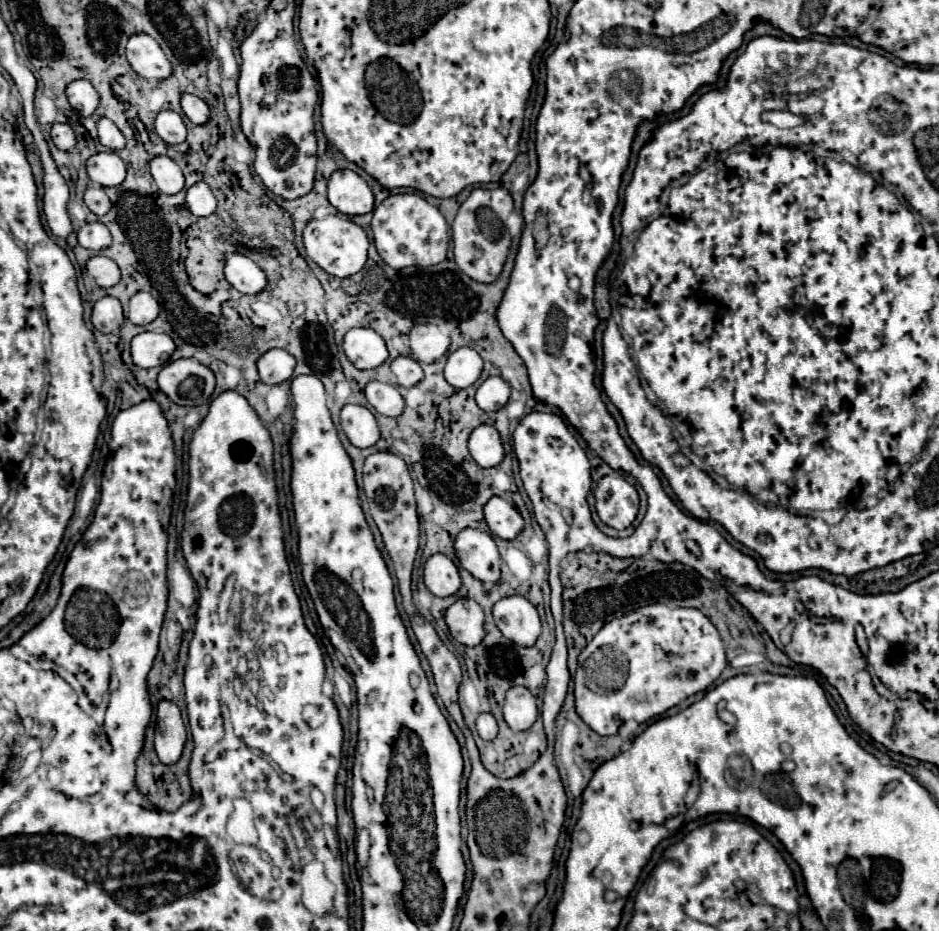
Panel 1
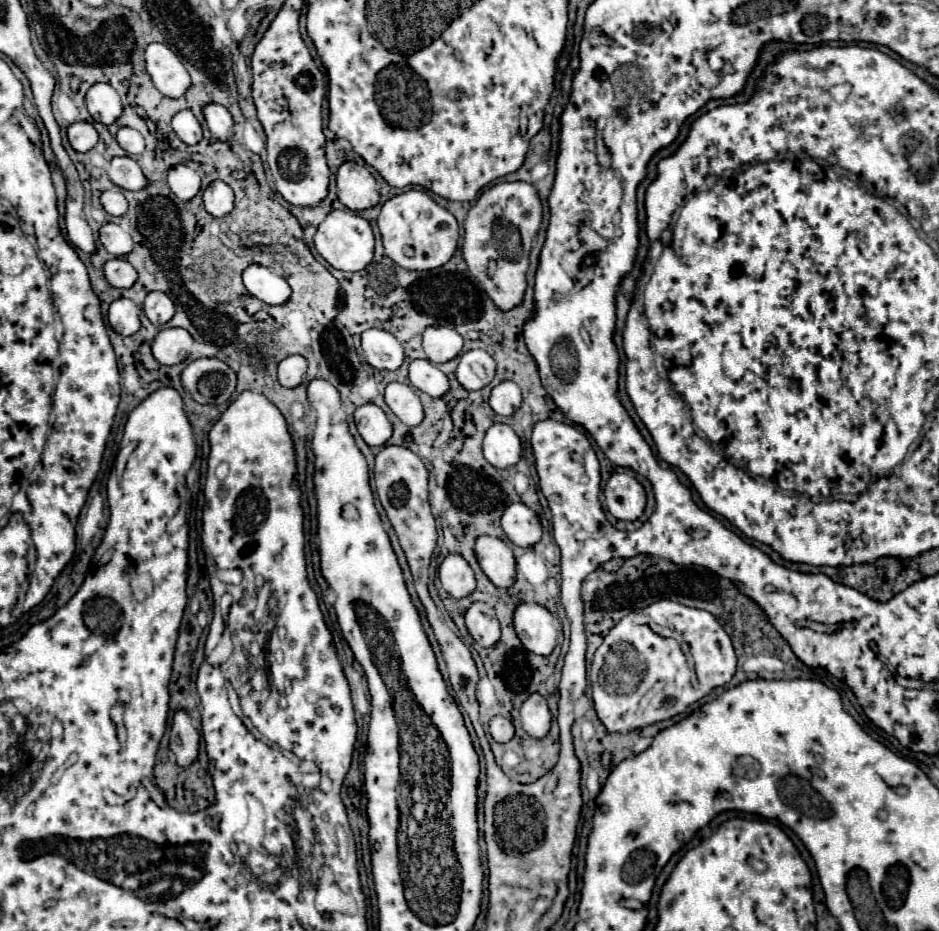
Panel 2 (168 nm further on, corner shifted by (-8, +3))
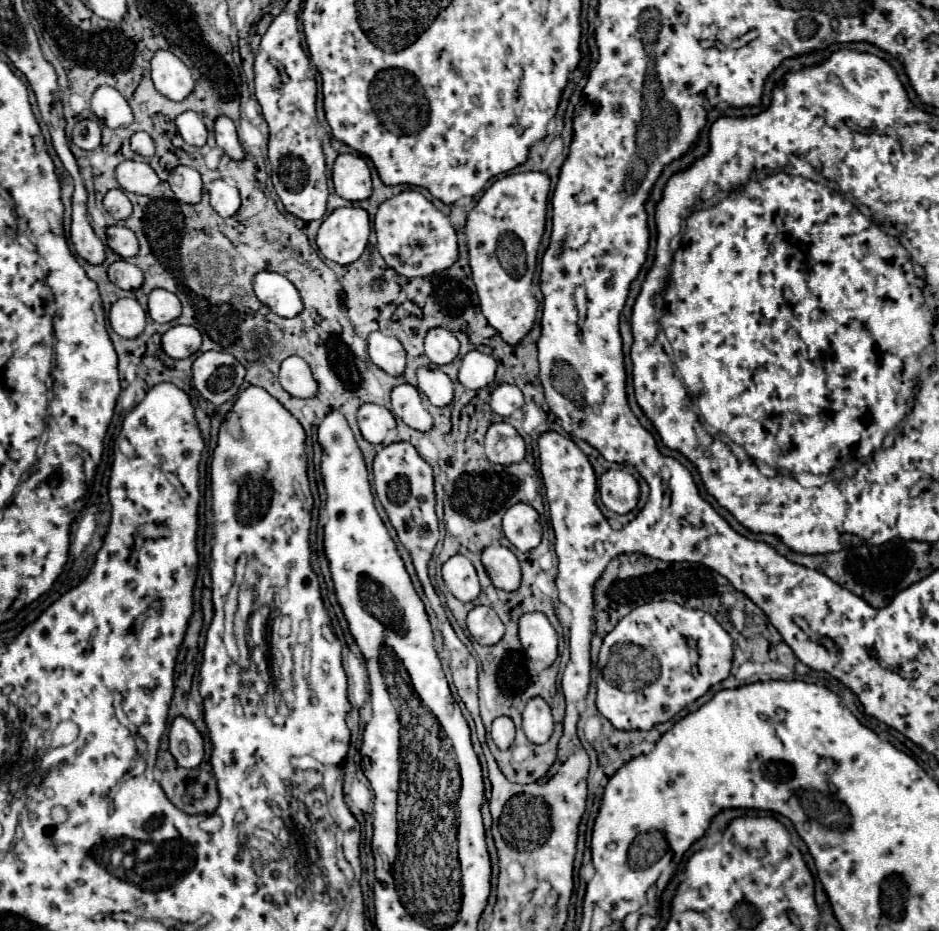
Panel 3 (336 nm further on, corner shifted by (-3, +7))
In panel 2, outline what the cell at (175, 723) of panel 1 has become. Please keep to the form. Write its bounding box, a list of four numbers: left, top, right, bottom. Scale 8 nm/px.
[170,710,200,766]

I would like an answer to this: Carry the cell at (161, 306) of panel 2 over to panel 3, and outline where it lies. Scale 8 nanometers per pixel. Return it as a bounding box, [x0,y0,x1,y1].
[149,290,181,322]

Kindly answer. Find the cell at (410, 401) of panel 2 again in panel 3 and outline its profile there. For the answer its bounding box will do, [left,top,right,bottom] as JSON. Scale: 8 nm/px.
[391,384,433,432]

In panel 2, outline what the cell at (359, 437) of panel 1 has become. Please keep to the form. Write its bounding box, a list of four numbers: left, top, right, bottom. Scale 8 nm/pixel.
[354,404,392,446]

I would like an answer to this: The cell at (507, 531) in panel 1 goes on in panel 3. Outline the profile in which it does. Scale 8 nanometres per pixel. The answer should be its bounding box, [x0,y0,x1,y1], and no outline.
[503,504,541,552]

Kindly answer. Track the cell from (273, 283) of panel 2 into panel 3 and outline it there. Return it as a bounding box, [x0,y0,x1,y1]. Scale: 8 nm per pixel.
[253,272,303,318]

